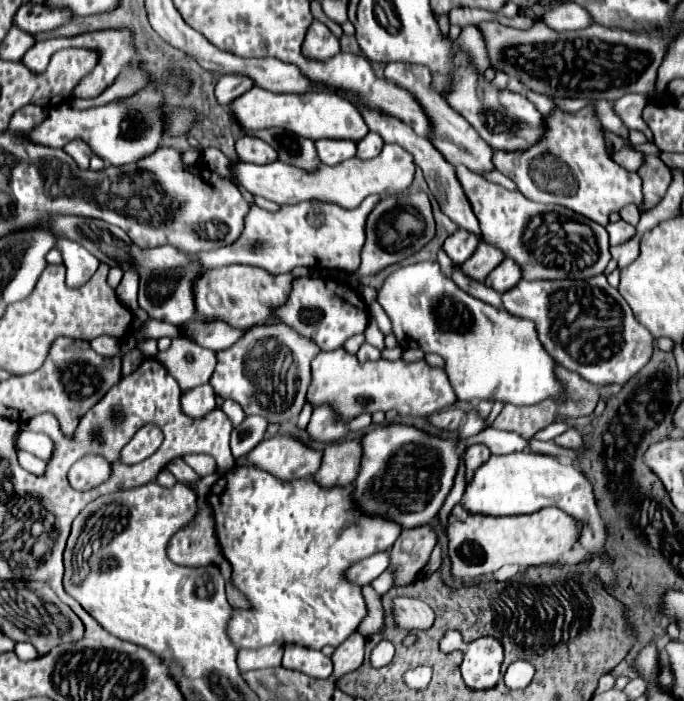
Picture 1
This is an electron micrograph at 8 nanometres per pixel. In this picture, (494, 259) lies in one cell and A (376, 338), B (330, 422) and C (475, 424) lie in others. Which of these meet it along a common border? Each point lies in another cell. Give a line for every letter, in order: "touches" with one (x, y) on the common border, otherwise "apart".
A: apart
B: apart
C: apart

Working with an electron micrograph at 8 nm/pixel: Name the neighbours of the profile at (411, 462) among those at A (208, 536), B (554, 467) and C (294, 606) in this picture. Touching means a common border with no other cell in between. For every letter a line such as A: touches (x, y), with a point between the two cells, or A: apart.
A: apart
B: touches (509, 453)
C: touches (371, 516)

